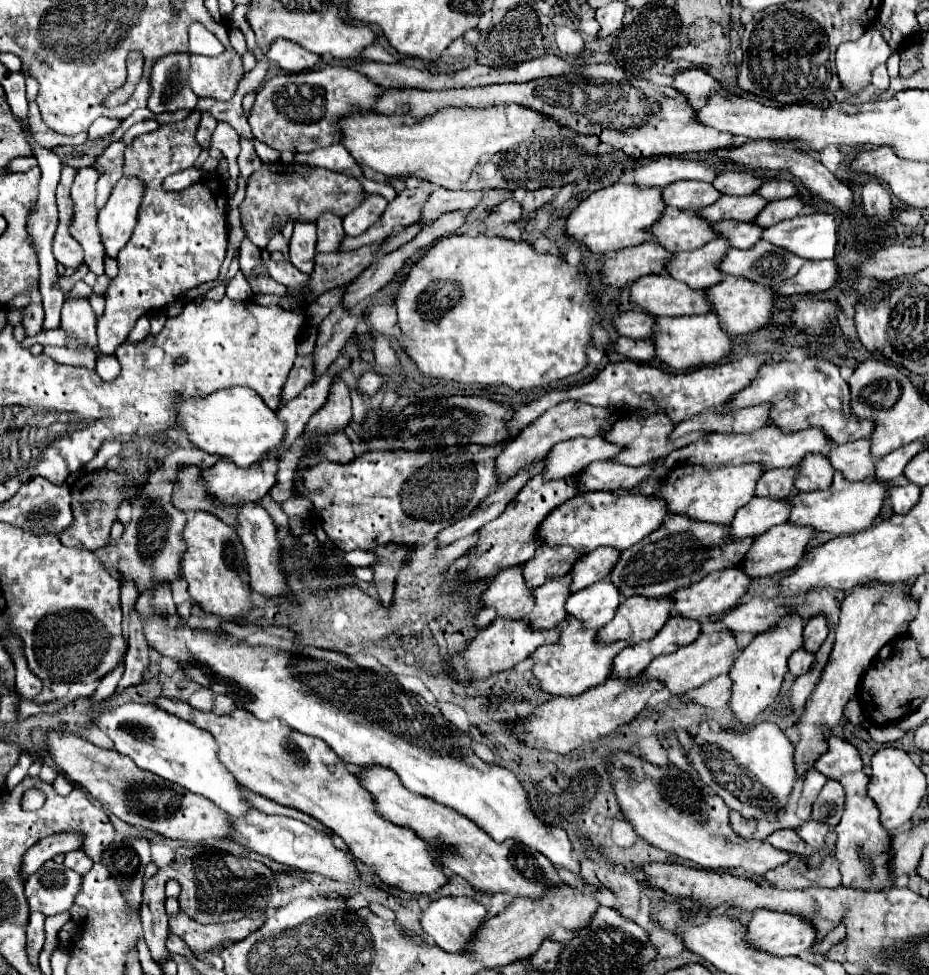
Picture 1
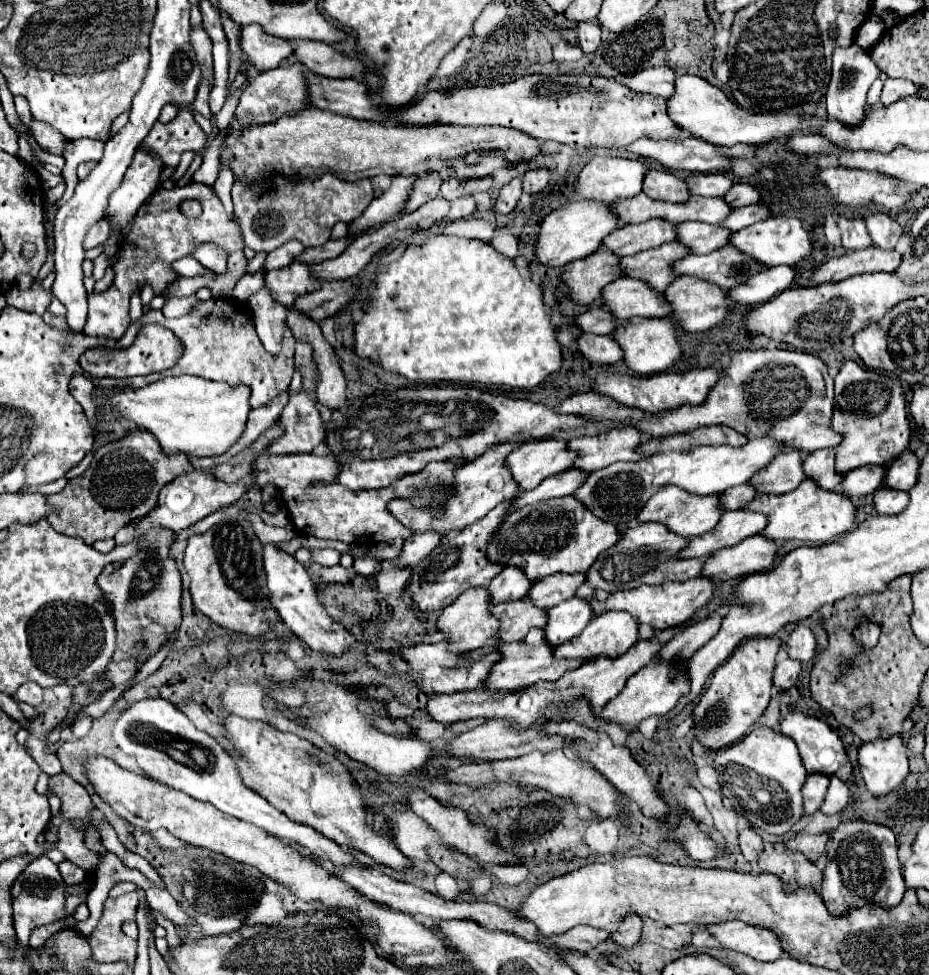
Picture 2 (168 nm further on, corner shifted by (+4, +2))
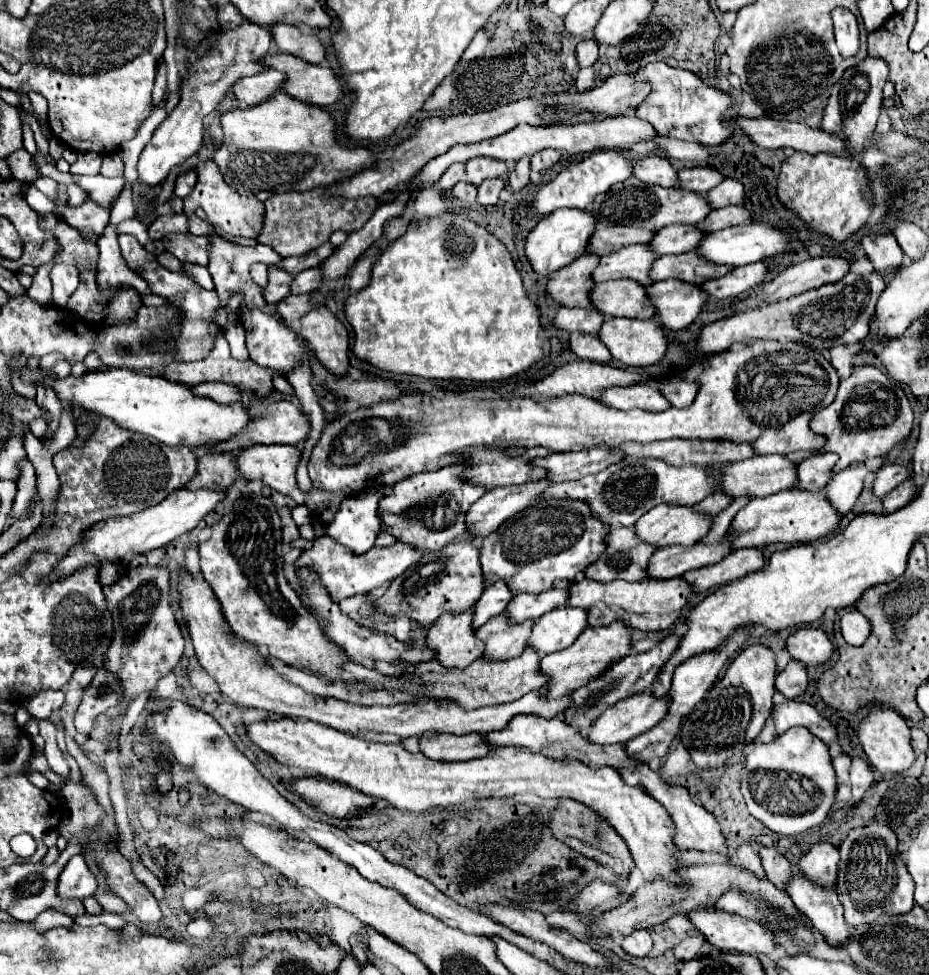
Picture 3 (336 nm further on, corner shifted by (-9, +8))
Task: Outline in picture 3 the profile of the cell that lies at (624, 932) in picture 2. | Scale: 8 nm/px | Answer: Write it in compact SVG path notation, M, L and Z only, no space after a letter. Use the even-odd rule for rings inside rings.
M639 929L631 935L627 935L621 943L621 947L629 953L629 955L635 955L635 957L647 957L651 947L653 947L653 941L651 941L651 933L647 929Z

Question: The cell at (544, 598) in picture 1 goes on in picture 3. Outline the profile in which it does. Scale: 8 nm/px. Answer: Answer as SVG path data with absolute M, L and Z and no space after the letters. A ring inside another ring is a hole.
M507 613L491 617L477 629L477 637L485 641L485 657L489 659L511 659L519 657L527 649L529 635L535 621L513 623Z

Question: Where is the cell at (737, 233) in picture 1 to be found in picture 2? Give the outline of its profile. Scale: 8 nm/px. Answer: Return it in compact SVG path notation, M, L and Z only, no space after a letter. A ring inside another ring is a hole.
M686 221L676 225L678 243L682 243L690 253L710 253L728 243L730 231L722 229L720 225Z

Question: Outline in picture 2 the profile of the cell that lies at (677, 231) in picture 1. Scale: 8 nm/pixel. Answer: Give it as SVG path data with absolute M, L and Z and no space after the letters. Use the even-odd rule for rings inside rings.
M650 219L646 223L614 229L610 235L606 235L606 239L602 239L602 247L618 257L624 257L668 241L676 241L676 225L662 219Z

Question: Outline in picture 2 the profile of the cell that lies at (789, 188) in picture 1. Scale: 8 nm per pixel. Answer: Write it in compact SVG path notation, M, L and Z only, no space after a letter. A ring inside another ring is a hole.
M734 183L734 187L730 187L730 191L722 199L726 199L726 203L730 203L730 207L746 207L746 205L758 203L760 193L750 185Z

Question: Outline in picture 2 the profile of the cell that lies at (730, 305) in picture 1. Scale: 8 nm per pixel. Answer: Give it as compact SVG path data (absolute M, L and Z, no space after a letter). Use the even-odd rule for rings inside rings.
M678 277L674 283L670 283L670 287L666 287L662 295L672 305L672 319L674 319L676 329L682 329L688 333L708 331L716 327L728 313L728 303L730 303L724 289L720 289L714 283L702 281L698 277Z

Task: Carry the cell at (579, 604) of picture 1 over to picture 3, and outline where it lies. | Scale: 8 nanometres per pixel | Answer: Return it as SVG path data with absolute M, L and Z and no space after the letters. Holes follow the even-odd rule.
M563 605L537 619L529 647L539 649L539 655L567 649L587 629L587 609Z

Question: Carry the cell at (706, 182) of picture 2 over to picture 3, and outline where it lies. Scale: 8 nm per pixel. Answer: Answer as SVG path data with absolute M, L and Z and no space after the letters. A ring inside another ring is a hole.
M711 167L679 169L677 175L679 175L683 189L697 191L697 193L709 193L711 189L715 189L715 185L719 185L719 181L725 179L723 173L719 173L717 169L711 169Z

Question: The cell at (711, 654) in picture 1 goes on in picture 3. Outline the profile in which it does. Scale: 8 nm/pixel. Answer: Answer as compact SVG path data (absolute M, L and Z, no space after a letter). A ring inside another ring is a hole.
M645 691L645 693L637 693L637 695L631 695L627 699L621 699L617 701L615 705L611 705L591 727L591 733L589 733L589 741L593 743L599 743L599 745L609 745L609 743L623 743L623 741L629 741L631 737L637 737L645 731L649 731L651 727L655 727L665 715L667 715L667 709L671 705L671 699L667 695L663 697L655 697L651 691Z

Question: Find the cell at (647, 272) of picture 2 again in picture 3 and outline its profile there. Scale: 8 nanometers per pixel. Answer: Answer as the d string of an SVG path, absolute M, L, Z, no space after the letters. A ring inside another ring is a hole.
M629 245L611 255L603 255L601 263L597 265L593 273L593 279L601 283L609 279L629 277L629 279L639 281L643 287L649 287L655 283L649 277L655 259L657 259L657 253L651 251L649 245Z

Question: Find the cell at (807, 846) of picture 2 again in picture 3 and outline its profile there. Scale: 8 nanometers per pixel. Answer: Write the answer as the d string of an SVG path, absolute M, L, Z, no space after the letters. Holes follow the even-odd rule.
M827 841L811 845L807 853L801 855L797 867L821 885L835 885L837 879L837 863L839 863L839 849Z

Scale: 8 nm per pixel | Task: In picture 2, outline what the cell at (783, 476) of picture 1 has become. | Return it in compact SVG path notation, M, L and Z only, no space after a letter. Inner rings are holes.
M742 483L742 485L730 487L728 491L724 491L720 495L720 507L722 507L722 511L736 511L736 509L742 509L746 503L750 503L756 495L758 493L752 485Z

